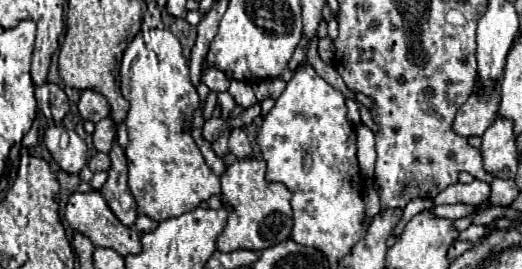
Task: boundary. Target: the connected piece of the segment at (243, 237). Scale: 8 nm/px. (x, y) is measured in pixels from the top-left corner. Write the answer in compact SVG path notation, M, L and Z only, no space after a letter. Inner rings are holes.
M240 159L234 161L220 175L222 183L222 203L230 207L228 223L222 235L216 241L216 249L222 253L250 249L262 251L284 239L288 239L288 231L292 227L292 193L282 183L270 183L264 179L266 163L262 159Z

